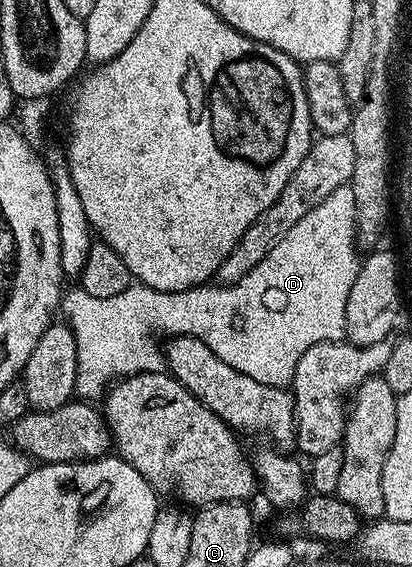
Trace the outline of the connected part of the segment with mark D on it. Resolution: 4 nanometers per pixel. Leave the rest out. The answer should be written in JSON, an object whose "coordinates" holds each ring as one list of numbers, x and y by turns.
{"coordinates":[[347,185,336,189,314,209,304,213,304,217,300,217,300,221,296,221,296,225,292,225,292,229,288,229,288,233,263,257,260,265,235,283,219,287,191,287,189,291,157,291,151,287,131,285,116,297,92,297,81,289,67,290,62,296,60,311,66,314,65,322,76,337,78,372,75,396,82,401,94,401,98,394,99,398,111,386,112,381,128,375,162,371,164,351,160,343,158,347,158,339,154,336,157,331,163,331,166,337,195,335,208,345,208,349,212,349,212,353,216,353,216,357,220,357,220,361,252,377,252,381,286,387,294,377,294,368,288,364,305,348,346,339,348,293,360,266,357,238,356,201]]}

